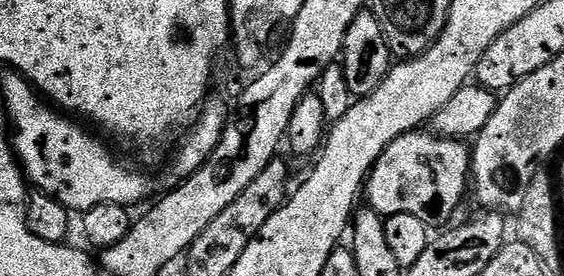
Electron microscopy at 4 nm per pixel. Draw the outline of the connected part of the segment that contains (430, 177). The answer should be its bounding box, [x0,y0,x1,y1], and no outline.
[365,132,471,228]

